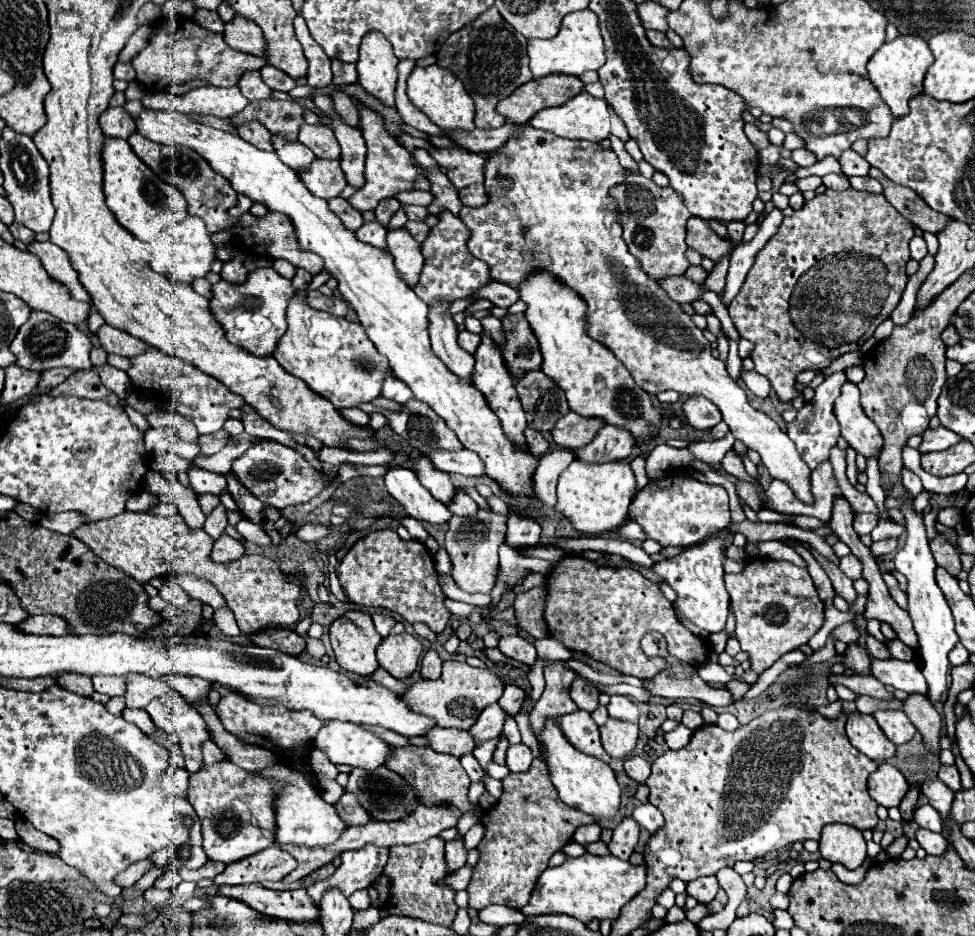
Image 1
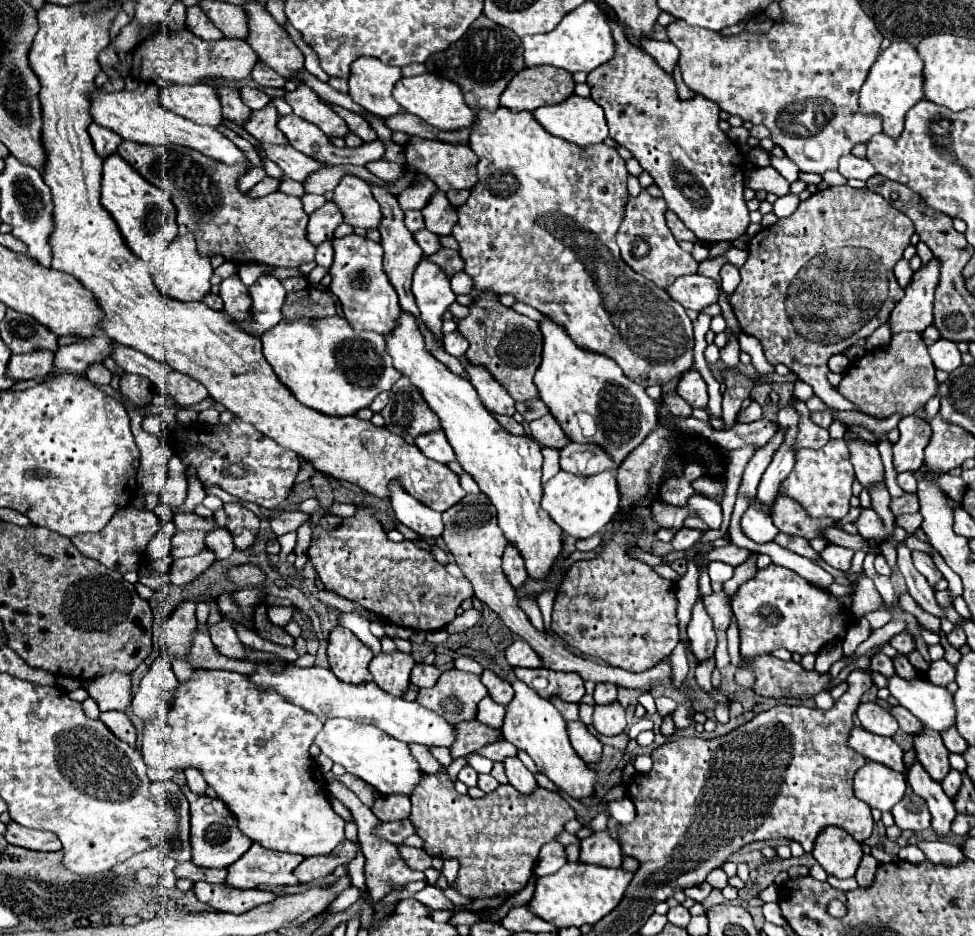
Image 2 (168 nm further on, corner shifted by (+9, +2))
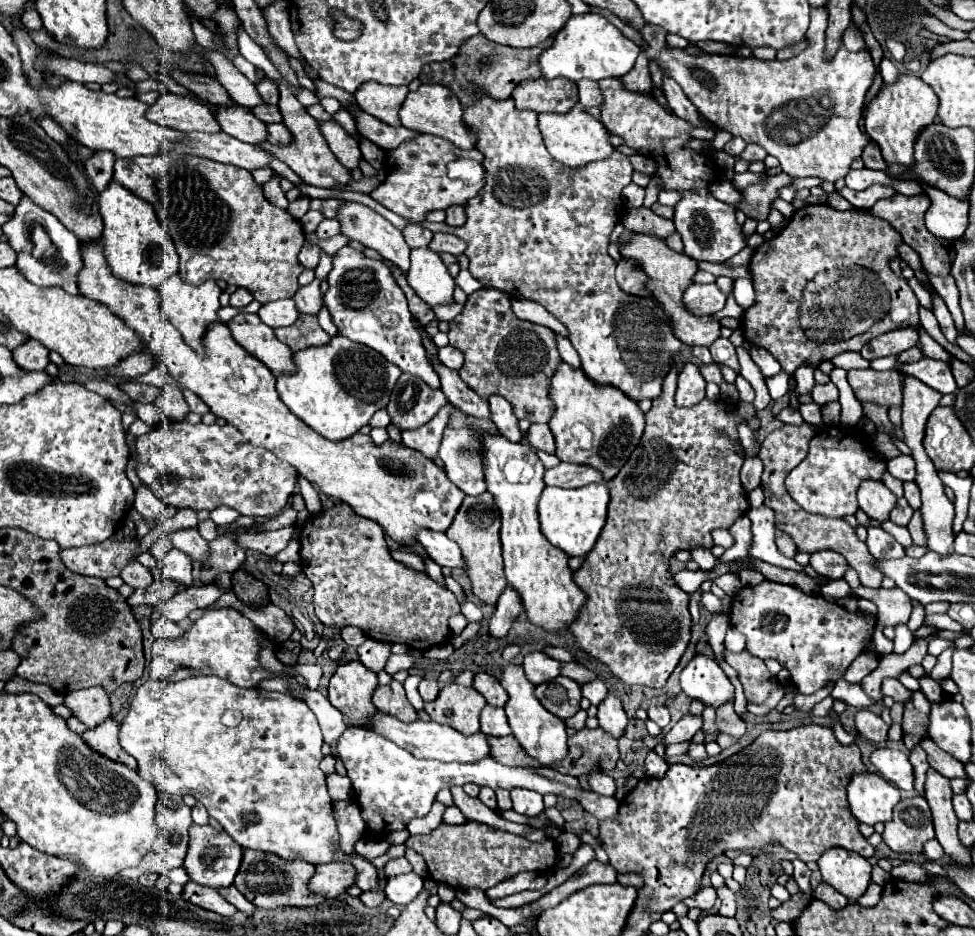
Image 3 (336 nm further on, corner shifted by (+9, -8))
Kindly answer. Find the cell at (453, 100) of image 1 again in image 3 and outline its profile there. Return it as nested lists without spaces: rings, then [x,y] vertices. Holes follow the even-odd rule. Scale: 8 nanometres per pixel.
[[[422,84],[416,92],[408,92],[402,108],[400,108],[400,120],[402,126],[420,132],[420,134],[434,134],[440,138],[450,140],[456,148],[470,150],[474,146],[474,136],[468,132],[464,120],[462,120],[462,104],[456,100],[454,92],[440,84]]]

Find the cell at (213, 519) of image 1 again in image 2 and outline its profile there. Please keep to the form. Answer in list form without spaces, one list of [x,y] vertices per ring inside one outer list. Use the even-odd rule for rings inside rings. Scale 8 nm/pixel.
[[[186,530],[176,532],[172,536],[172,556],[184,558],[184,556],[196,556],[204,550],[204,534],[200,530]]]

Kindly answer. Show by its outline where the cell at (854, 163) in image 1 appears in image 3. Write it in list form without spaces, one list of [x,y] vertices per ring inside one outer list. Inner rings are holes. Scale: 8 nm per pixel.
[[[870,168],[850,170],[844,180],[846,180],[846,186],[852,190],[866,190],[872,184],[882,184],[882,186],[888,186],[894,190],[892,176],[888,176],[884,170],[870,170]]]

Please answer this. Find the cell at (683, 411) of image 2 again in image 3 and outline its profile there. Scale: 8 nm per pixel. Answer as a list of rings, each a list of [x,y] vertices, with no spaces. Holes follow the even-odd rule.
[[[672,366],[664,378],[662,394],[652,400],[652,410],[646,414],[646,430],[640,444],[622,470],[606,482],[610,488],[606,526],[592,552],[586,554],[580,570],[574,572],[576,586],[586,592],[586,604],[570,624],[570,632],[578,646],[594,660],[606,664],[624,684],[652,688],[662,688],[666,684],[690,640],[690,596],[668,572],[668,558],[682,548],[712,548],[710,532],[716,528],[730,528],[748,510],[748,494],[740,484],[744,456],[736,444],[736,424],[740,418],[736,416],[734,406],[728,406],[722,400],[710,402],[704,398],[694,408],[678,408],[674,402],[676,378],[678,370]]]

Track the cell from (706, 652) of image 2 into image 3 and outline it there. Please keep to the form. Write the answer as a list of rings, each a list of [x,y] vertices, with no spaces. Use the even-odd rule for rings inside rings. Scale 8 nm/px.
[[[700,652],[682,670],[680,684],[684,694],[702,700],[706,706],[714,708],[732,700],[734,696],[734,688],[720,664],[714,658]]]

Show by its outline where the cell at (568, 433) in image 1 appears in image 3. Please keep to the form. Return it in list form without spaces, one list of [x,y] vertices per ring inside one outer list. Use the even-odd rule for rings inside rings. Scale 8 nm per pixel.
[[[532,424],[528,428],[528,434],[526,434],[528,442],[532,448],[536,450],[544,450],[548,454],[554,454],[556,452],[556,446],[554,446],[554,436],[548,428],[548,424]]]

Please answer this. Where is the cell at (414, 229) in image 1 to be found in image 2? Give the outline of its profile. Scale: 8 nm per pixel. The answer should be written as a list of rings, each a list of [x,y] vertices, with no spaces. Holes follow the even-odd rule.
[[[420,230],[420,234],[414,234],[414,240],[420,244],[420,248],[424,250],[424,256],[432,256],[436,254],[442,244],[440,244],[440,238],[428,230]]]

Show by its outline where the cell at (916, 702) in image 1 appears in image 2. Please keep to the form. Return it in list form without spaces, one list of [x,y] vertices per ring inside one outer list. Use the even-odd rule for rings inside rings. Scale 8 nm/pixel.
[[[924,728],[924,734],[920,734],[920,738],[914,738],[914,750],[916,758],[922,762],[932,780],[942,782],[944,776],[950,772],[950,762],[948,762],[950,752],[942,744],[940,734],[932,734],[932,730]]]

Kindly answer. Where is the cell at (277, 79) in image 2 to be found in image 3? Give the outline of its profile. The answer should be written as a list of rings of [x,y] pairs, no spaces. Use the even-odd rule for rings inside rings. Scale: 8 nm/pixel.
[[[262,78],[258,84],[256,84],[256,90],[258,94],[262,96],[262,100],[266,104],[278,104],[278,98],[280,98],[280,90],[278,90],[278,84],[270,78]]]

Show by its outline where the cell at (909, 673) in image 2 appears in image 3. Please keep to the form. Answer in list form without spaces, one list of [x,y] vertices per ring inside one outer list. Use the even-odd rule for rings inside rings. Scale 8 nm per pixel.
[[[914,690],[910,700],[904,702],[904,744],[908,750],[912,750],[924,736],[926,736],[926,724],[928,724],[928,706],[930,702],[920,690]]]

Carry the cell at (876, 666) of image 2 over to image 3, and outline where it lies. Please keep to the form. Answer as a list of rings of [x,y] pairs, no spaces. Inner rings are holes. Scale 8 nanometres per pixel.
[[[886,678],[886,680],[882,682],[882,694],[884,694],[884,696],[892,696],[896,702],[904,702],[904,700],[910,698],[910,690],[904,688],[904,686],[898,682],[898,678]]]

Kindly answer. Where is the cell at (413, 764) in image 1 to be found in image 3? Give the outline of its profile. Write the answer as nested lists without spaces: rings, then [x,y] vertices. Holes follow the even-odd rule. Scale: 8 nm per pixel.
[[[444,820],[430,834],[410,836],[406,846],[424,856],[434,882],[444,882],[452,888],[488,890],[526,870],[550,870],[556,862],[556,846],[536,846],[524,836],[510,834],[480,822],[466,820],[464,824],[446,824]]]

